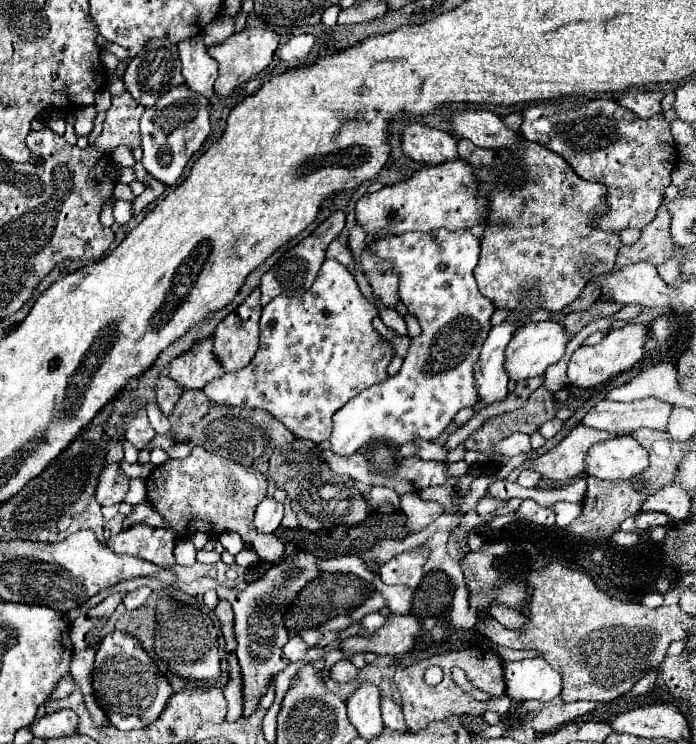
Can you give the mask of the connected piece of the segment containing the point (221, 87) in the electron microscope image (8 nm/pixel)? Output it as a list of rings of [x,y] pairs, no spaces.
[[[244,28],[242,32],[228,38],[224,44],[208,48],[212,58],[220,66],[220,74],[218,74],[218,80],[214,84],[216,92],[226,98],[234,88],[238,88],[240,84],[244,84],[246,80],[250,80],[258,72],[262,72],[272,62],[272,54],[276,52],[278,42],[280,42],[280,36],[270,28]]]

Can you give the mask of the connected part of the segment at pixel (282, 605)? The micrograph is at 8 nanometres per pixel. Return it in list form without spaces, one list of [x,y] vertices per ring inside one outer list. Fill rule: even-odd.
[[[296,550],[292,556],[284,556],[280,562],[272,564],[260,578],[246,584],[244,590],[216,582],[216,594],[232,604],[234,610],[234,634],[236,634],[236,656],[244,678],[244,716],[250,716],[260,700],[260,692],[268,686],[270,676],[278,674],[288,666],[282,654],[282,646],[288,642],[288,630],[284,624],[286,610],[290,602],[298,596],[298,590],[320,576],[318,558],[308,550]]]

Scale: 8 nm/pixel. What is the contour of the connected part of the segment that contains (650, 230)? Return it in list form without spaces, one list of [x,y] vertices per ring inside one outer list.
[[[660,206],[658,216],[644,226],[642,236],[632,246],[622,246],[616,256],[616,264],[636,264],[636,262],[652,262],[656,266],[664,264],[674,254],[674,244],[670,238],[670,212],[666,206]]]

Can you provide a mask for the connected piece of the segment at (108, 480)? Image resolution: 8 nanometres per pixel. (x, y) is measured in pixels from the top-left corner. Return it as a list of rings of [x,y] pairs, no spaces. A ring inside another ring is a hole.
[[[120,462],[106,464],[100,472],[100,484],[96,488],[96,500],[100,506],[114,506],[124,500],[130,488],[130,478],[120,472]]]

